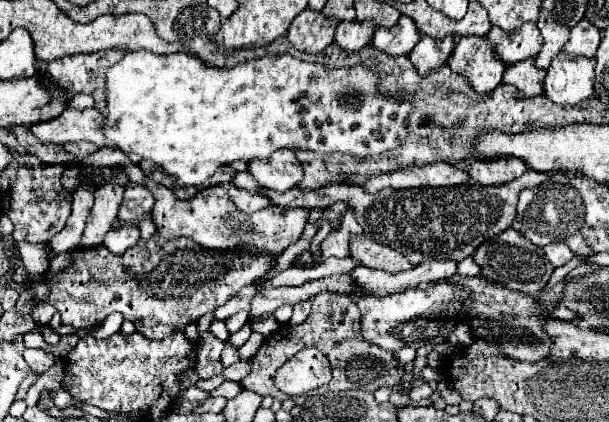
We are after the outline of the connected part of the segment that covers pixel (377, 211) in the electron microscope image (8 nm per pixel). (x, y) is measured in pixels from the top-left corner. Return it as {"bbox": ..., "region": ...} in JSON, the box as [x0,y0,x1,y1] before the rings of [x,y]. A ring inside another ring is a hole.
{"bbox":[263,169,553,265],"region":[[[527,169],[515,181],[499,187],[485,187],[475,181],[457,185],[457,187],[439,187],[439,189],[383,189],[381,193],[367,193],[361,185],[329,185],[319,191],[299,191],[299,187],[289,189],[287,193],[273,193],[271,189],[263,191],[275,205],[283,207],[307,207],[307,209],[329,209],[337,201],[345,201],[347,207],[355,211],[357,223],[365,229],[365,235],[393,247],[397,253],[405,255],[413,265],[423,263],[425,259],[455,259],[461,261],[475,253],[475,249],[509,229],[515,221],[517,201],[521,189],[531,189],[547,181],[553,173],[539,173]]]}

